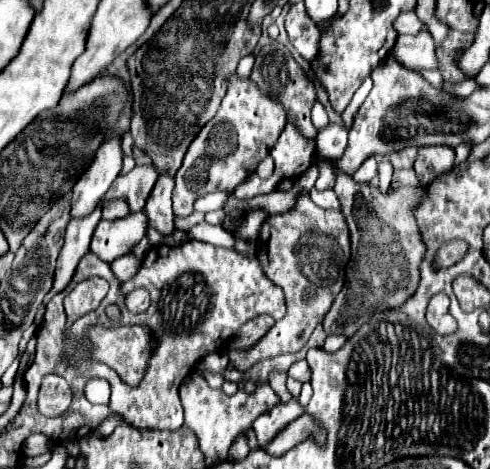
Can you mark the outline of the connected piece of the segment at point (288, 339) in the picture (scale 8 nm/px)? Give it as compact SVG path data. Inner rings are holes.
M301 195L293 211L267 217L257 241L257 259L265 277L283 289L287 315L277 321L271 331L249 351L229 351L231 363L241 371L259 361L295 353L305 347L313 329L331 309L333 299L345 283L345 265L349 261L349 229L343 213L325 211L317 207L309 195Z

